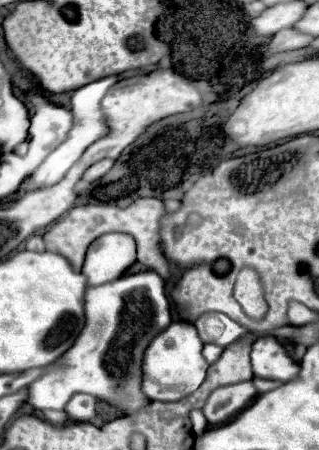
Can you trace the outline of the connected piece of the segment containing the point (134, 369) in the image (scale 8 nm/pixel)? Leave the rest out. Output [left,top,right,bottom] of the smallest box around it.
[29,272,171,416]

